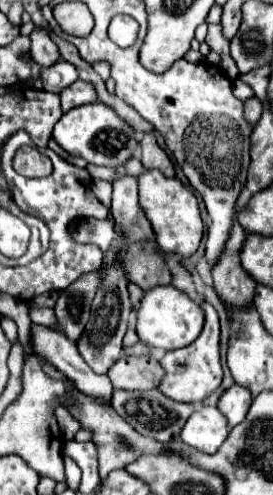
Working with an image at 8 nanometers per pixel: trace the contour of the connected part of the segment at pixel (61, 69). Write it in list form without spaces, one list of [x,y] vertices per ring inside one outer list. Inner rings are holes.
[[[59,59],[59,63],[41,71],[41,81],[43,81],[45,91],[61,93],[65,87],[69,87],[71,83],[77,81],[77,71],[71,63]]]

